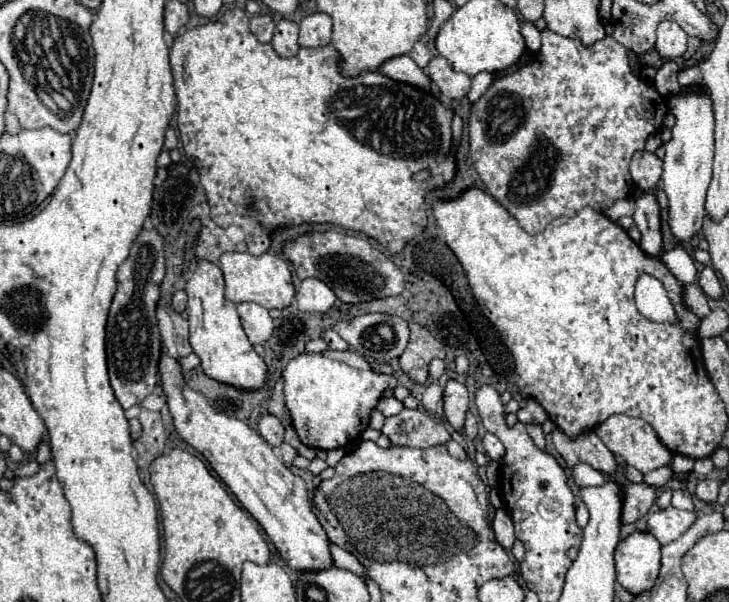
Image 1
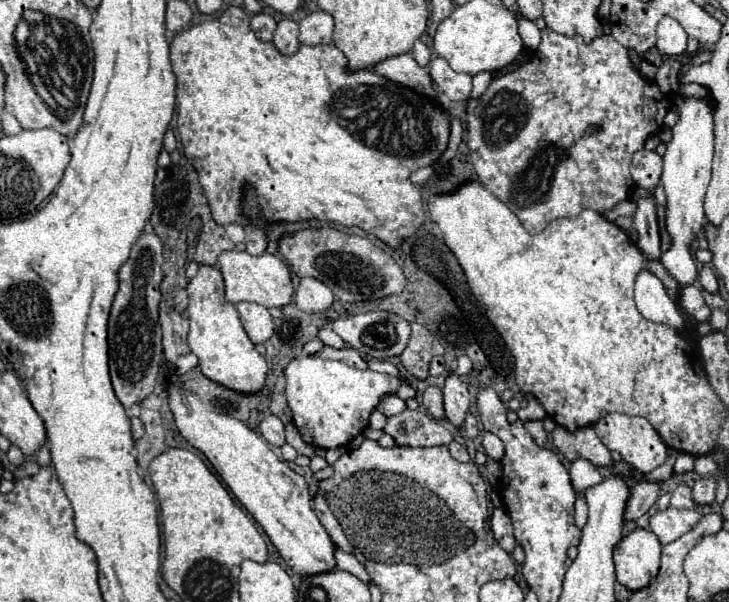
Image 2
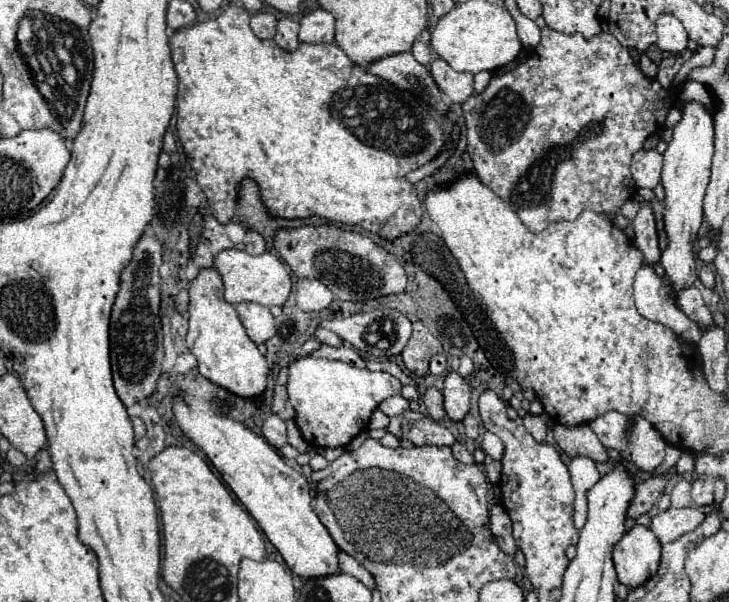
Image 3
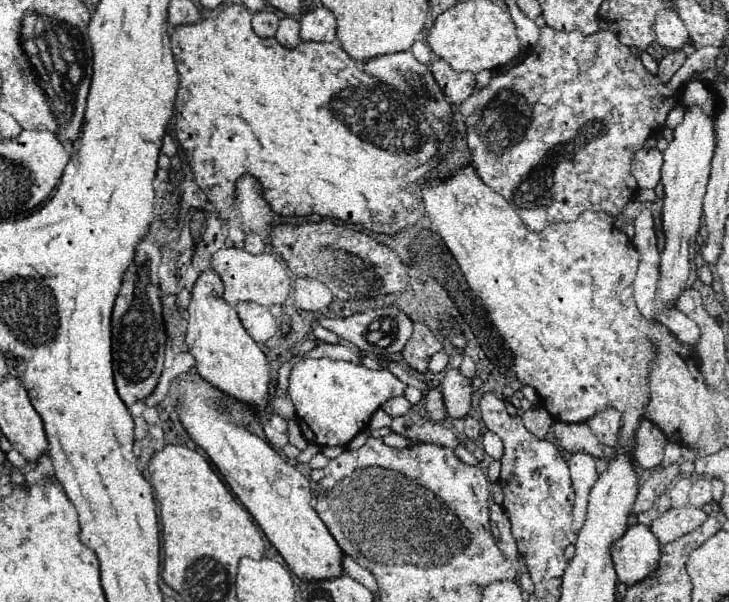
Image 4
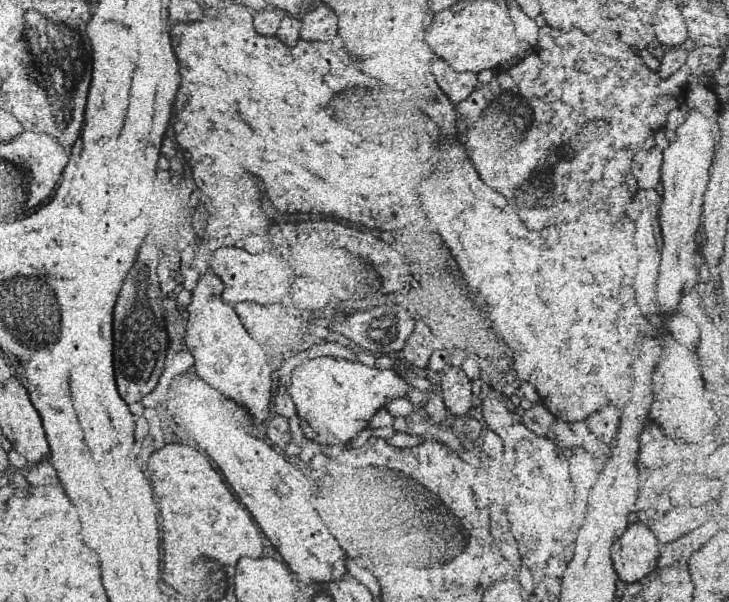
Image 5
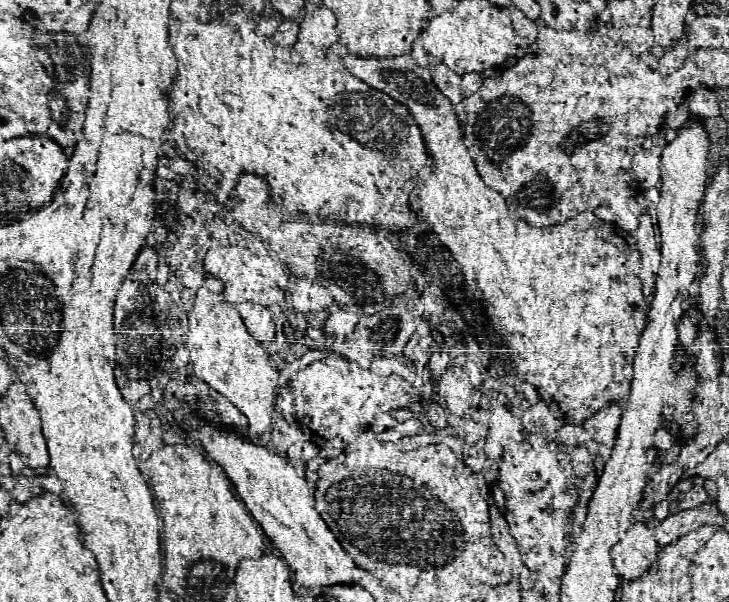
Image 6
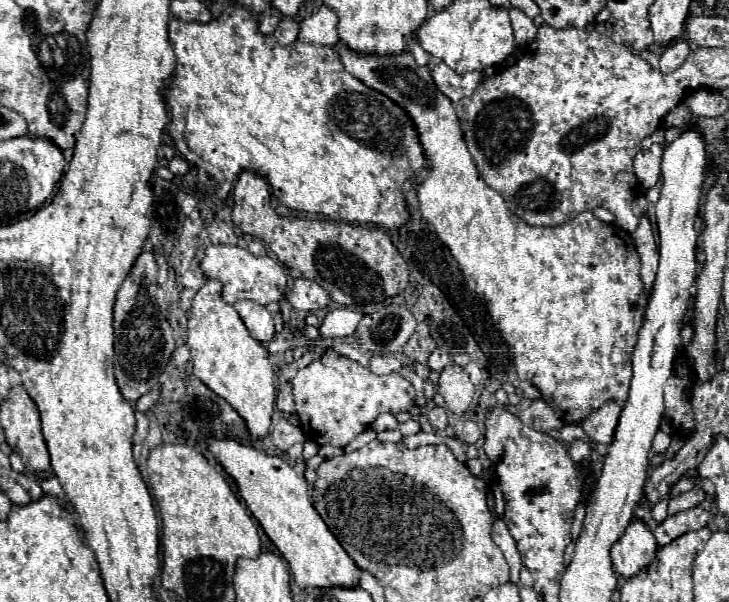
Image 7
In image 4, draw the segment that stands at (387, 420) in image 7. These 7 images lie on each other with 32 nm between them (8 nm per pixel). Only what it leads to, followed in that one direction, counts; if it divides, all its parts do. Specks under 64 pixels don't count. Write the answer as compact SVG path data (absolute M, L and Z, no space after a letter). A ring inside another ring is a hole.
M378 408L378 410L374 412L372 420L370 420L370 428L372 428L372 430L378 430L378 428L386 428L388 424L390 424L390 416L388 416L382 408Z

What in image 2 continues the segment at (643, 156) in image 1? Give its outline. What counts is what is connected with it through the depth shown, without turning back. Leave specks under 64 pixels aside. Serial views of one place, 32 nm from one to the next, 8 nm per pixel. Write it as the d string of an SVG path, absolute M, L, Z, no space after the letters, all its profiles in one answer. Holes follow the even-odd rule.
M638 150L630 166L631 178L638 188L654 191L662 174L662 158L654 150Z

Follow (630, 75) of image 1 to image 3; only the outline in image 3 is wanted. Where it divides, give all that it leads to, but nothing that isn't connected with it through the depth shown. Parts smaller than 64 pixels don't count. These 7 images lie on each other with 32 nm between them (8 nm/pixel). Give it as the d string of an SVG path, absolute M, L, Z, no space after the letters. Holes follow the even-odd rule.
M546 26L536 52L518 68L494 76L482 94L470 96L462 106L476 176L512 204L530 232L542 232L556 220L574 220L582 210L614 214L630 196L630 160L648 134L664 127L673 95L658 80L644 76L628 48L610 32L584 38Z

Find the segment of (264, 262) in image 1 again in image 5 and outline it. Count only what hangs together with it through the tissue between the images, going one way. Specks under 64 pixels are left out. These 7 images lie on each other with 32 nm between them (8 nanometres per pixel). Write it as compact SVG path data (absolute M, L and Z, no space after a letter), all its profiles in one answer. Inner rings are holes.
M228 246L228 248L218 248L210 254L208 258L210 270L224 282L224 300L230 306L236 306L240 302L256 302L260 306L272 306L272 304L282 304L290 290L290 278L284 268L284 264L272 254L272 252L262 252L262 254L250 254L244 248L238 246Z

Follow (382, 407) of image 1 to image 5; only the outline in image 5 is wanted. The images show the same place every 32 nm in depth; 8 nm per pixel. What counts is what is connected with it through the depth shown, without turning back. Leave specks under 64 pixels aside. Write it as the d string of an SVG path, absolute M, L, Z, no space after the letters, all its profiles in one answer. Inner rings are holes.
M396 400L388 406L388 412L392 418L408 418L412 414L412 404L408 400Z

